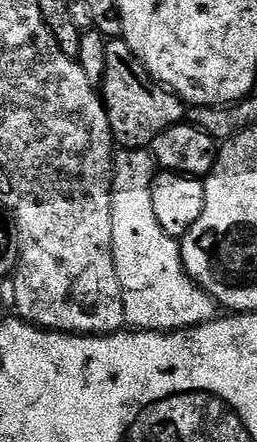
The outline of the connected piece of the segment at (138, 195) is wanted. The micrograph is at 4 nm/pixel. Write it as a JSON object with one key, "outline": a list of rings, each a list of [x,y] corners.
{"outline":[[[122,149],[117,152],[116,166],[114,168],[114,187],[110,191],[110,204],[112,205],[112,253],[114,254],[114,268],[116,269],[116,277],[120,281],[120,289],[122,290],[122,300],[124,301],[124,313],[126,314],[126,323],[131,328],[140,331],[183,331],[186,327],[198,327],[201,323],[209,323],[216,315],[216,304],[214,298],[208,292],[196,289],[196,284],[189,275],[186,274],[186,267],[182,264],[180,258],[180,243],[168,233],[164,233],[164,229],[160,229],[160,221],[156,221],[156,213],[152,210],[152,193],[150,192],[150,184],[152,182],[152,171],[146,166],[151,166],[152,159],[145,150],[131,151]]]}

